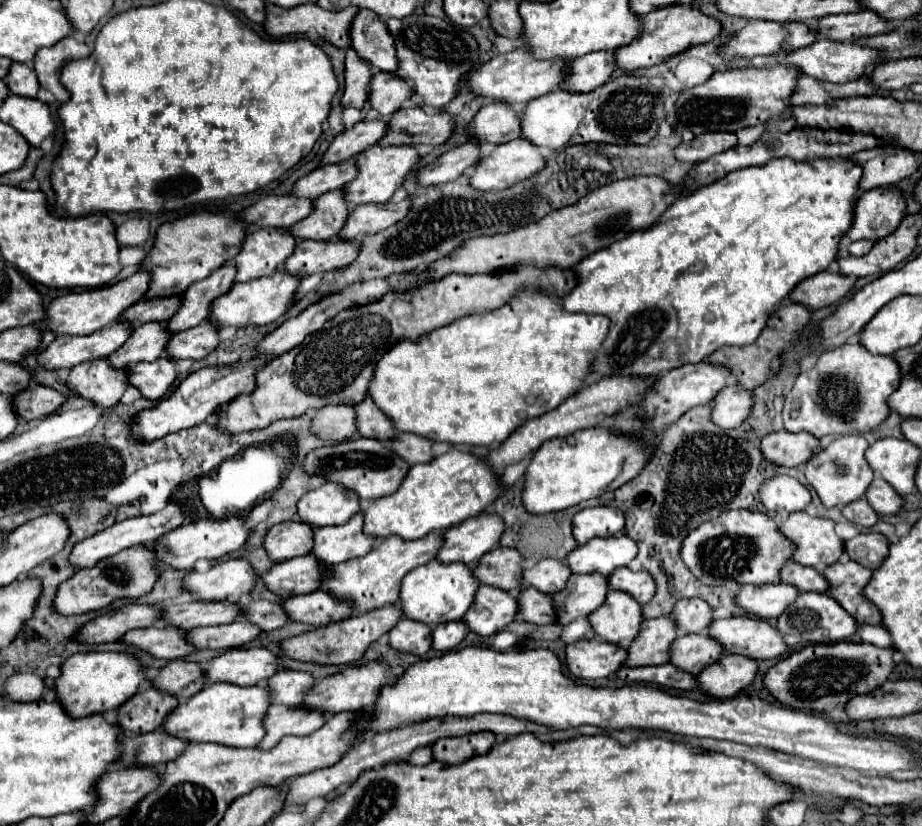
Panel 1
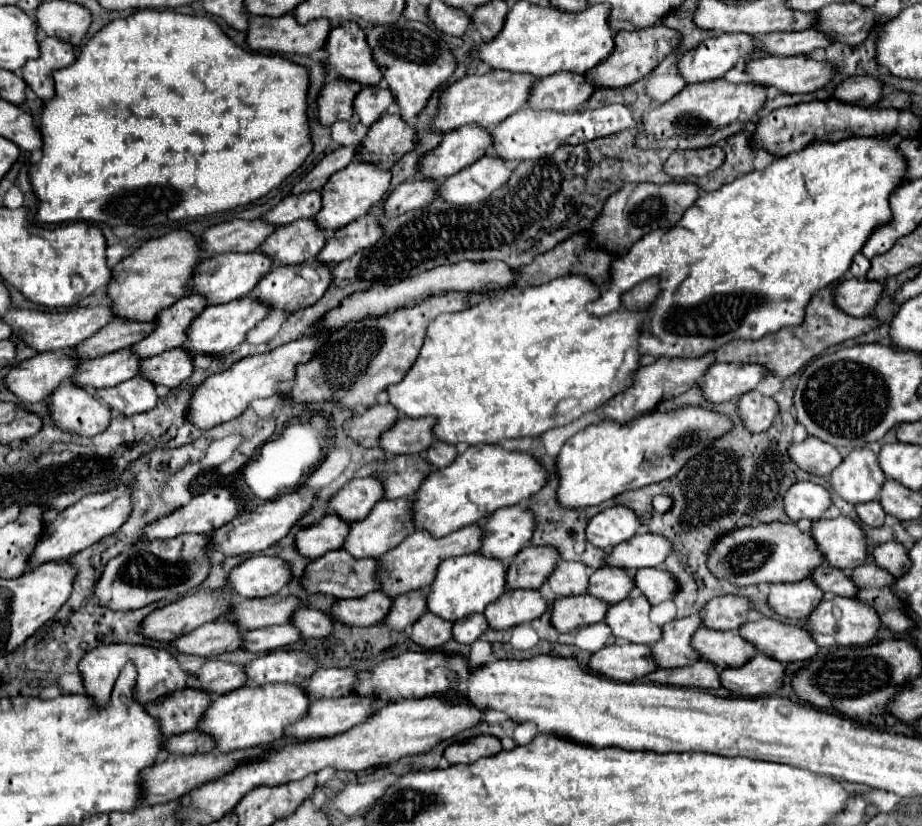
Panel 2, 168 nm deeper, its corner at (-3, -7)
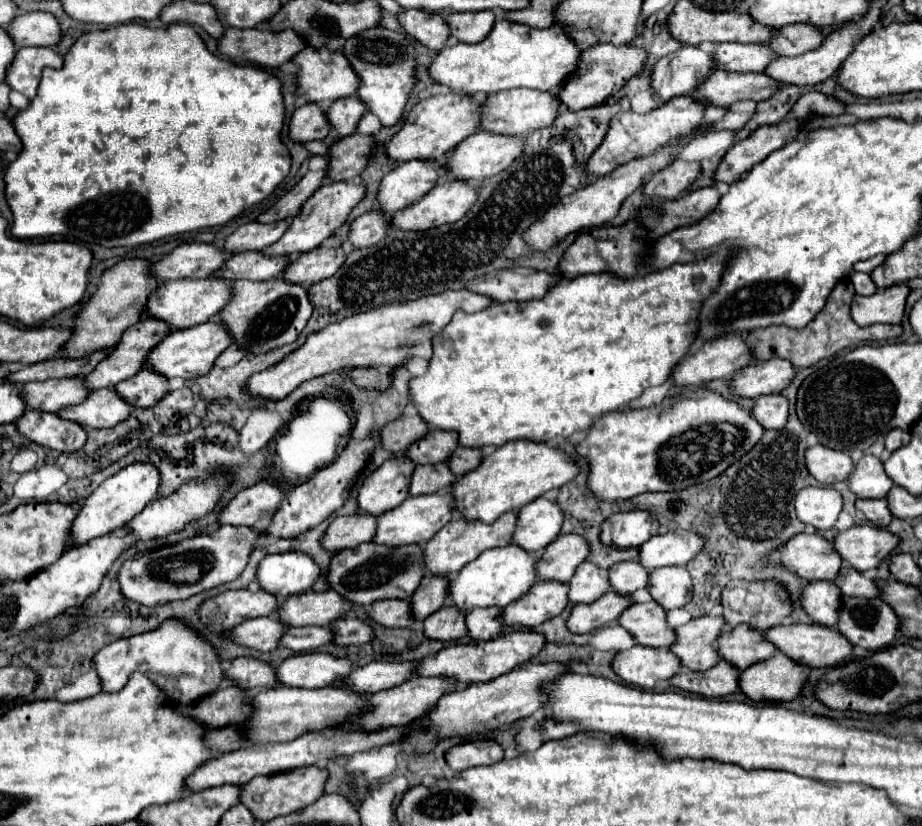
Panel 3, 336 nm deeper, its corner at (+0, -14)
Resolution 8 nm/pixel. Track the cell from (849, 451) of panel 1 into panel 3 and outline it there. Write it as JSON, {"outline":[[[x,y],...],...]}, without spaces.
{"outline":[[[866,454],[860,462],[854,464],[850,476],[846,478],[850,492],[858,498],[884,498],[886,492],[894,486],[894,482],[886,476],[882,462],[876,456]]]}

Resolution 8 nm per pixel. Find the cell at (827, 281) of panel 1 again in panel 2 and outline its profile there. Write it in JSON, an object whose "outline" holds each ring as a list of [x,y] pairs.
{"outline":[[[849,279],[839,283],[835,293],[835,303],[847,315],[869,317],[873,315],[881,295],[883,295],[883,283],[867,279]]]}

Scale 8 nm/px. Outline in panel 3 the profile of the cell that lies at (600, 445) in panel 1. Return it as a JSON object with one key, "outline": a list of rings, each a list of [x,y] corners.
{"outline":[[[710,390],[704,396],[694,394],[666,402],[670,404],[638,408],[626,414],[604,414],[594,422],[588,436],[576,444],[576,454],[588,462],[586,488],[598,500],[628,500],[642,492],[684,490],[712,480],[744,456],[764,434],[750,412]]]}

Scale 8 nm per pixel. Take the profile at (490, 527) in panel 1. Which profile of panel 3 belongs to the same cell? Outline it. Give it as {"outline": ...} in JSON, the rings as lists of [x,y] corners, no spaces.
{"outline":[[[536,498],[518,510],[516,532],[510,544],[520,546],[526,552],[542,552],[560,532],[562,512],[556,502],[546,498]]]}

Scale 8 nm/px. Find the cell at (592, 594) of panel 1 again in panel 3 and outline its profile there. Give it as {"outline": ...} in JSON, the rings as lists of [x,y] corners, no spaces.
{"outline":[[[620,562],[608,570],[610,588],[620,596],[630,596],[634,590],[648,584],[648,572],[638,562]]]}

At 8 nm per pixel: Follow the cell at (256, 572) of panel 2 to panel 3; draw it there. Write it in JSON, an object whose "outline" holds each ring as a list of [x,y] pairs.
{"outline":[[[302,552],[266,556],[256,570],[256,582],[260,588],[280,600],[292,594],[302,594],[318,576],[320,568],[308,554]]]}

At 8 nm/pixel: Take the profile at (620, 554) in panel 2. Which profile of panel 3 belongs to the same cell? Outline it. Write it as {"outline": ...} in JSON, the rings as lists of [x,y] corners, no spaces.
{"outline":[[[678,530],[656,534],[638,548],[638,562],[648,568],[648,572],[662,566],[684,566],[700,552],[702,546],[704,538],[694,532]]]}

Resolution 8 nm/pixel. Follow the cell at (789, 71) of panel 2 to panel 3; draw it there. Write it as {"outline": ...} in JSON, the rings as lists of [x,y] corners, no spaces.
{"outline":[[[716,70],[700,88],[696,88],[692,96],[698,100],[706,100],[712,106],[730,108],[730,104],[746,98],[754,102],[768,100],[780,88],[782,84],[768,74]]]}

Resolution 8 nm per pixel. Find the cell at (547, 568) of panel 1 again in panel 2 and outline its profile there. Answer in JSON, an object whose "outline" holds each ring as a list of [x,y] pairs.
{"outline":[[[559,561],[557,569],[547,579],[557,597],[571,597],[587,593],[589,567],[581,561]]]}

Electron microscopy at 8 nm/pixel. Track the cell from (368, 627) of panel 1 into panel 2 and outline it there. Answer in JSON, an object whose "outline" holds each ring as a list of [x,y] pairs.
{"outline":[[[417,589],[415,593],[403,593],[395,597],[393,607],[383,623],[397,631],[405,631],[407,627],[411,627],[427,611],[427,601],[423,601],[423,593],[425,591]]]}

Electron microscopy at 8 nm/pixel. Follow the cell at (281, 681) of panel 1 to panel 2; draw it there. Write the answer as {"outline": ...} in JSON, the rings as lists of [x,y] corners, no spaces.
{"outline":[[[317,669],[317,673],[309,679],[307,693],[311,699],[321,697],[343,697],[353,693],[357,685],[359,671],[355,669]]]}

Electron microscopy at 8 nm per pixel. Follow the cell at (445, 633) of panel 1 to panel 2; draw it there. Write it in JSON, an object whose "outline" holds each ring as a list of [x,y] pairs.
{"outline":[[[473,613],[471,617],[463,617],[463,621],[455,621],[453,639],[457,639],[459,643],[473,643],[485,633],[487,627],[489,625],[483,613]]]}

